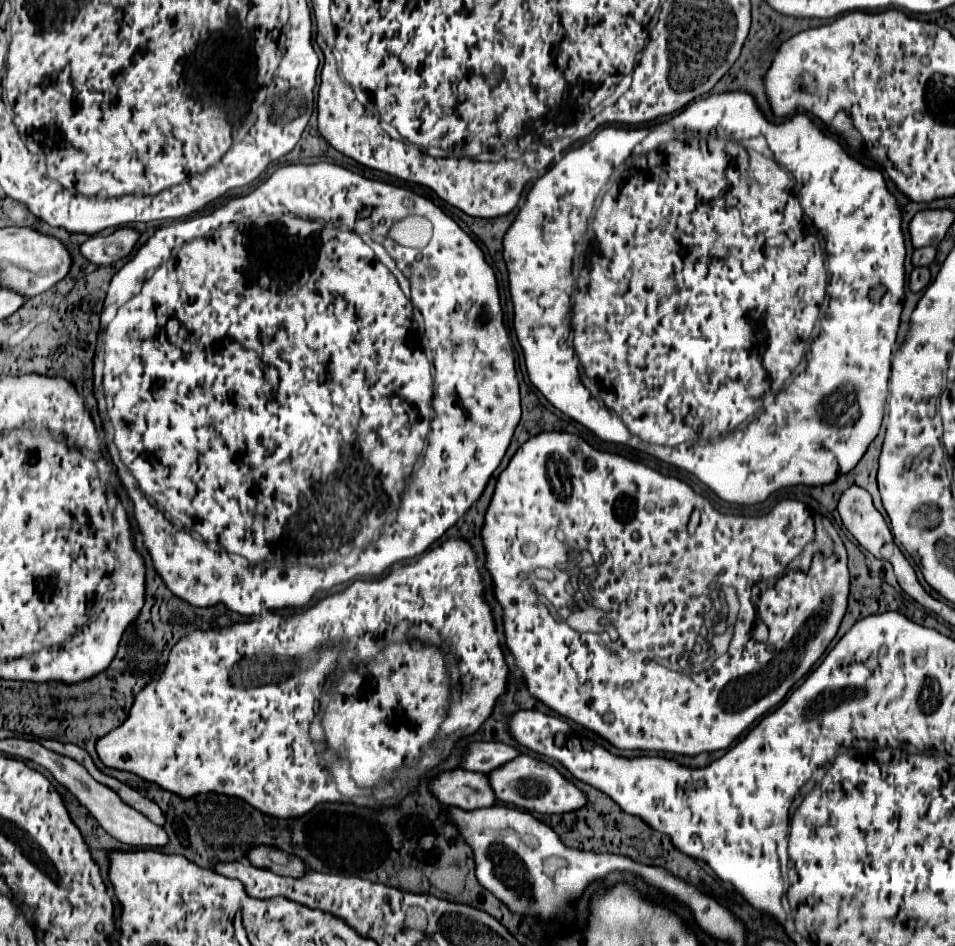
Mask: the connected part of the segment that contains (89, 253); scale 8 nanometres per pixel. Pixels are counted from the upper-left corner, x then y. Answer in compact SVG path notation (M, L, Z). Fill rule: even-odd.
M123 226L109 236L89 238L81 246L81 252L93 264L113 264L113 262L131 254L139 236L141 236L141 232L135 230L133 226Z

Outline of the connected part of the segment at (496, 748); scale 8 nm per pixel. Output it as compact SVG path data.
M477 742L477 744L469 746L469 752L461 766L471 772L489 774L489 772L501 768L501 764L515 760L517 756L521 756L521 752L515 750L513 746L499 744L499 742Z

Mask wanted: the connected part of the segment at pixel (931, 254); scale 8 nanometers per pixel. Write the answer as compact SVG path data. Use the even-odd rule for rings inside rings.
M925 246L925 248L917 248L913 252L913 266L929 266L935 260L937 248L935 246Z

